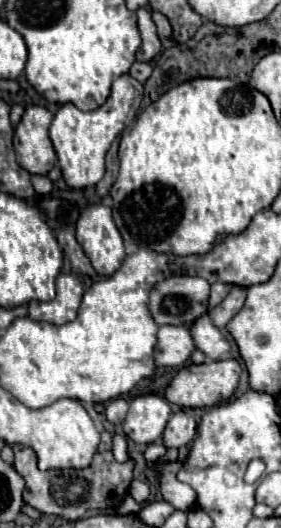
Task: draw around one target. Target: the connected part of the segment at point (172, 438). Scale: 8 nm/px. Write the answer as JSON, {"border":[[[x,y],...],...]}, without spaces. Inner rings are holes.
{"border":[[[179,410],[177,414],[173,414],[165,426],[165,432],[163,432],[163,444],[167,448],[181,448],[181,446],[187,446],[191,444],[191,440],[195,438],[195,432],[197,432],[197,424],[195,424],[195,418],[185,412],[185,410]]]}

